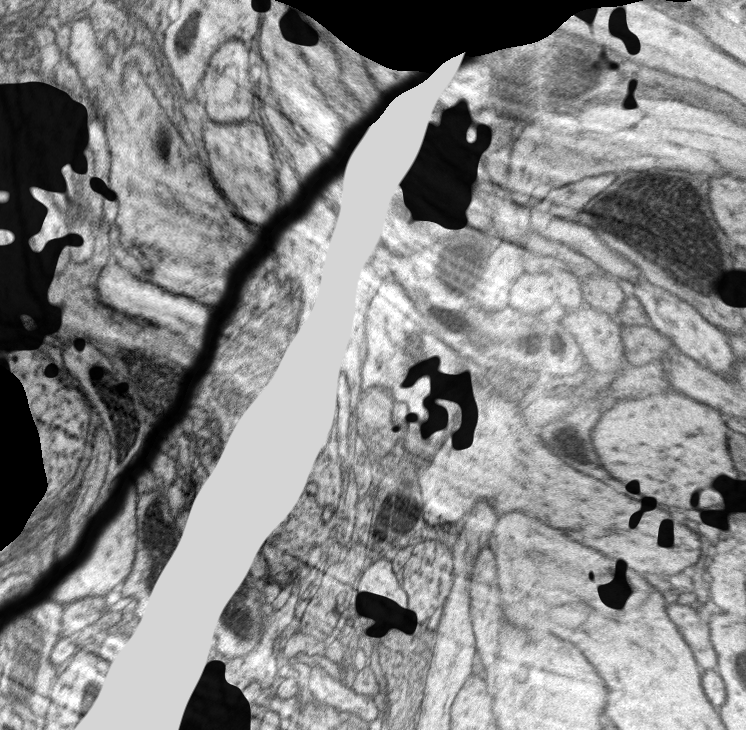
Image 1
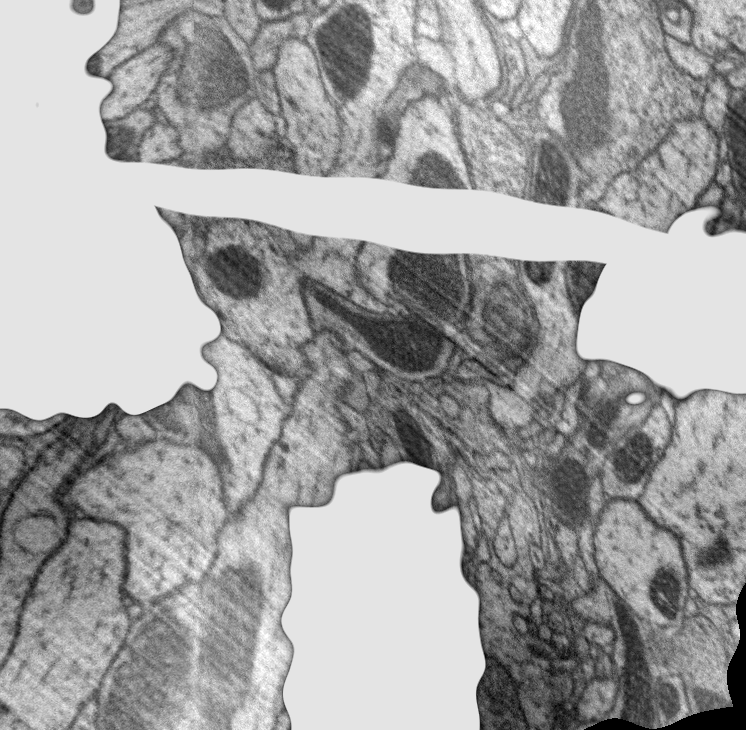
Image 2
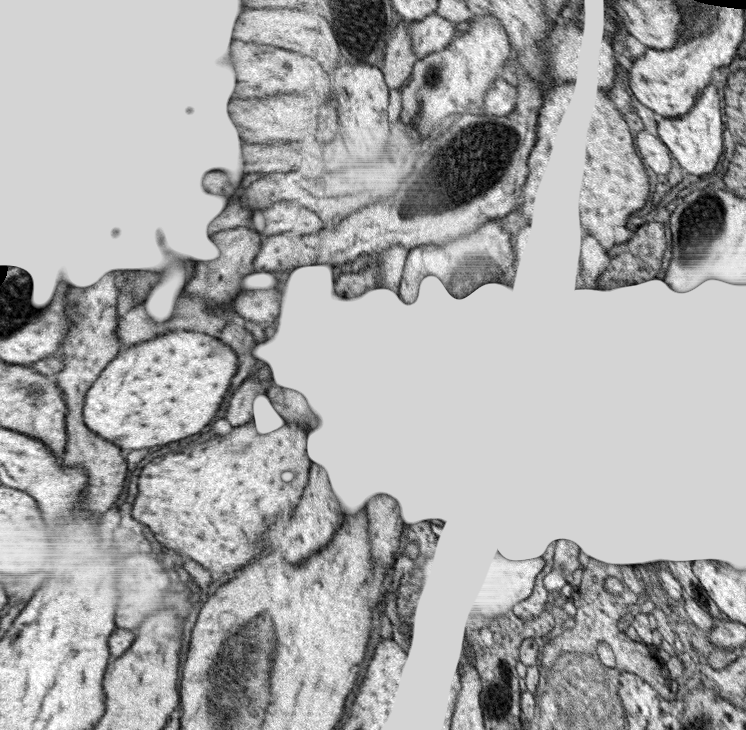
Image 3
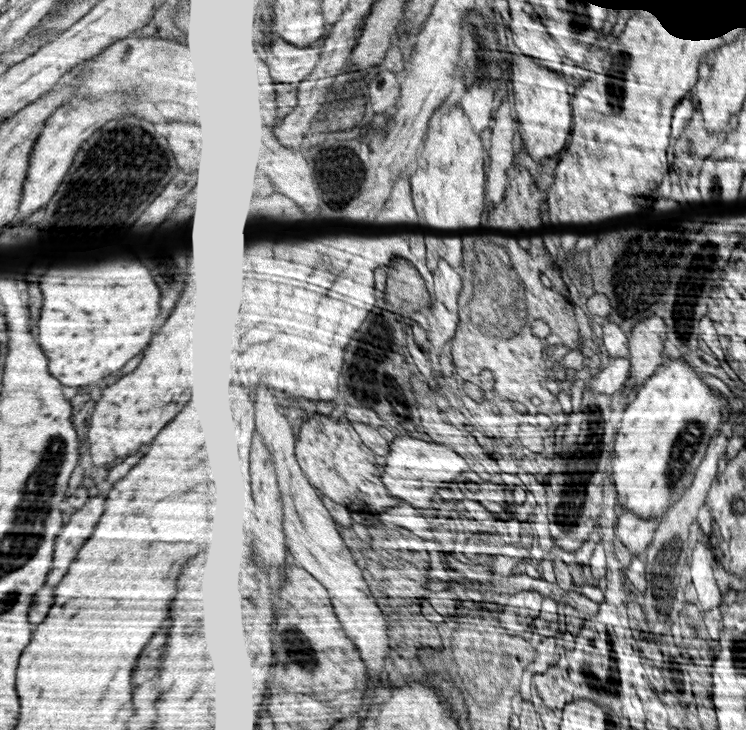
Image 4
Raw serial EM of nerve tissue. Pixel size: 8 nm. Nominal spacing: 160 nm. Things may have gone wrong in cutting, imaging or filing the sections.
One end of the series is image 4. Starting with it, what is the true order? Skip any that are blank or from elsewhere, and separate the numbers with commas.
4, 1, 3, 2

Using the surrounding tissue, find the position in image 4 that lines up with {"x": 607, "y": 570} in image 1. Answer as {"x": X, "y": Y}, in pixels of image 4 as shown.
{"x": 152, "y": 465}

